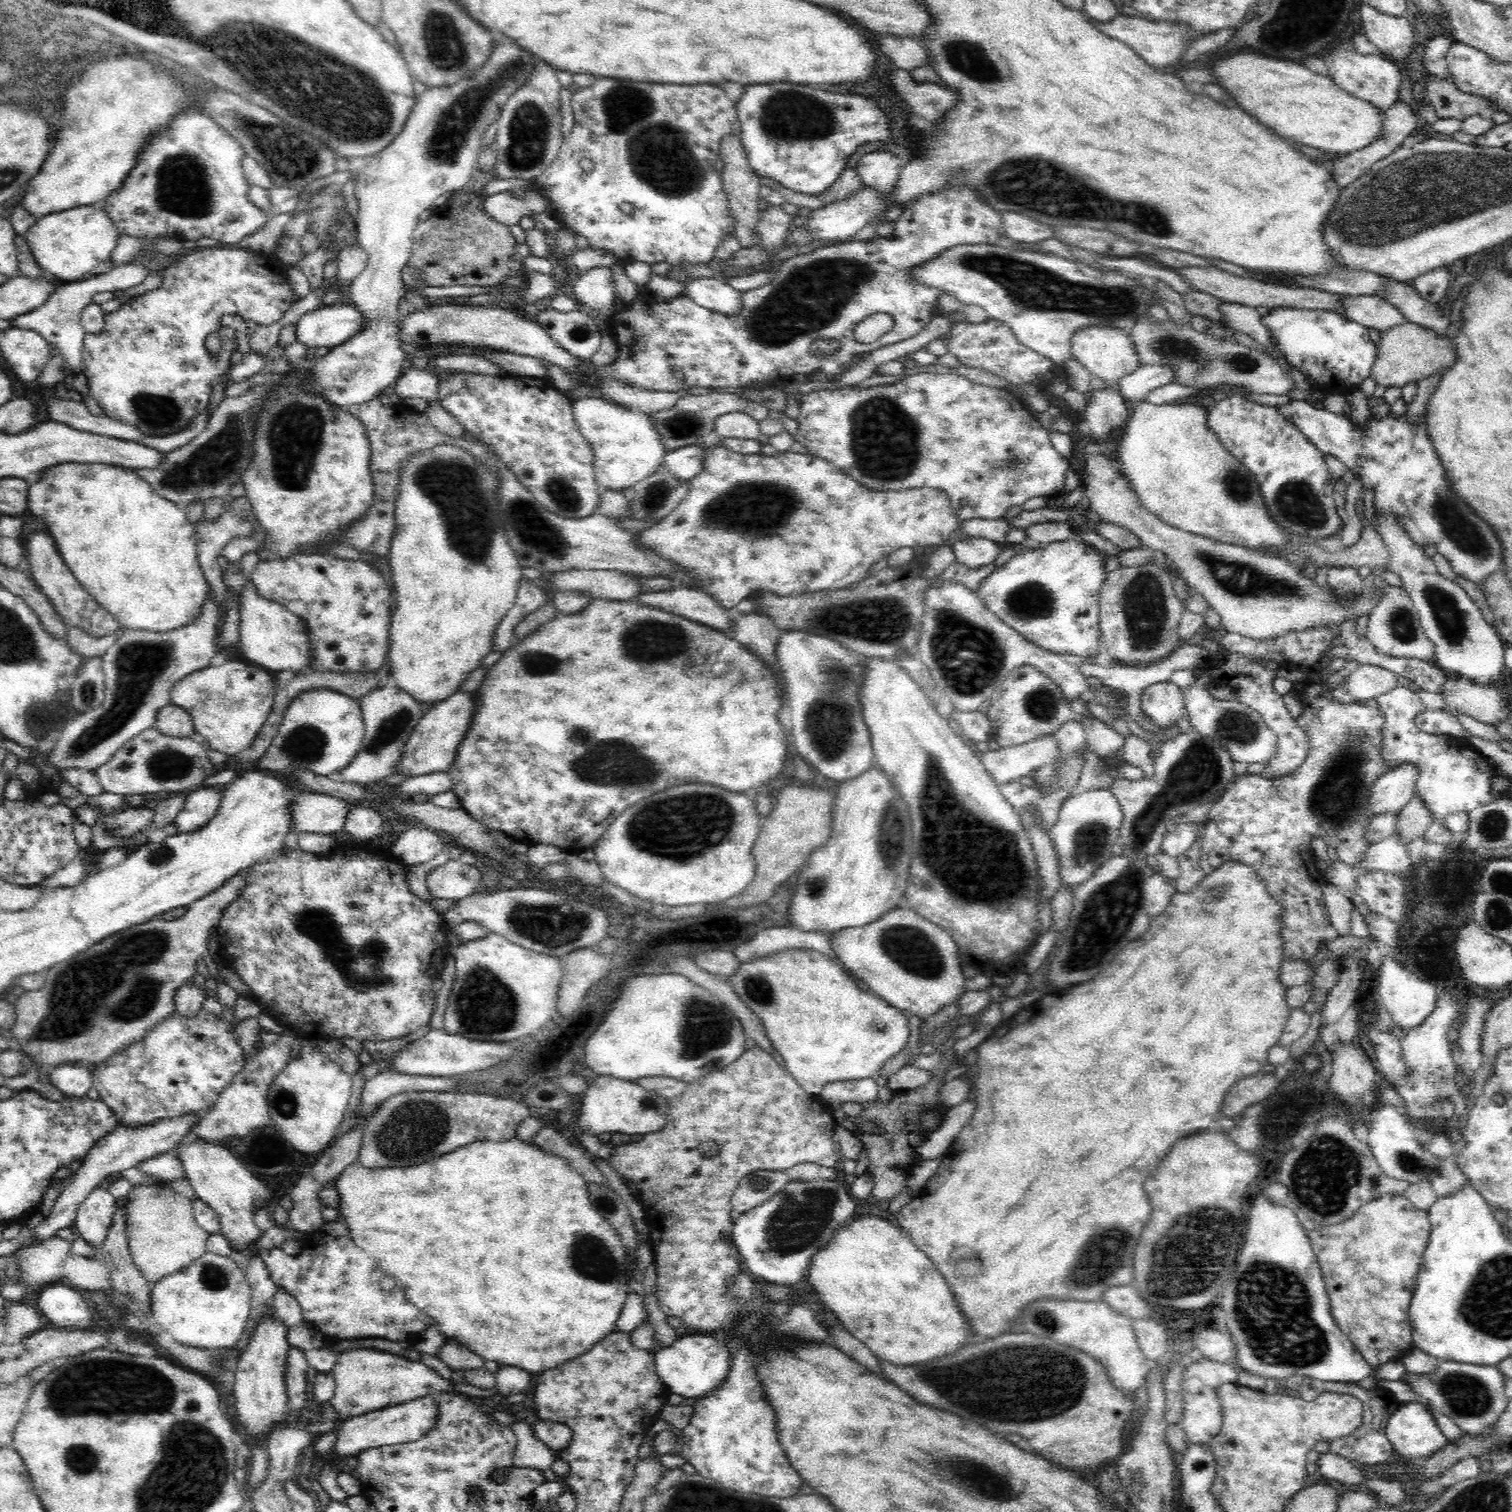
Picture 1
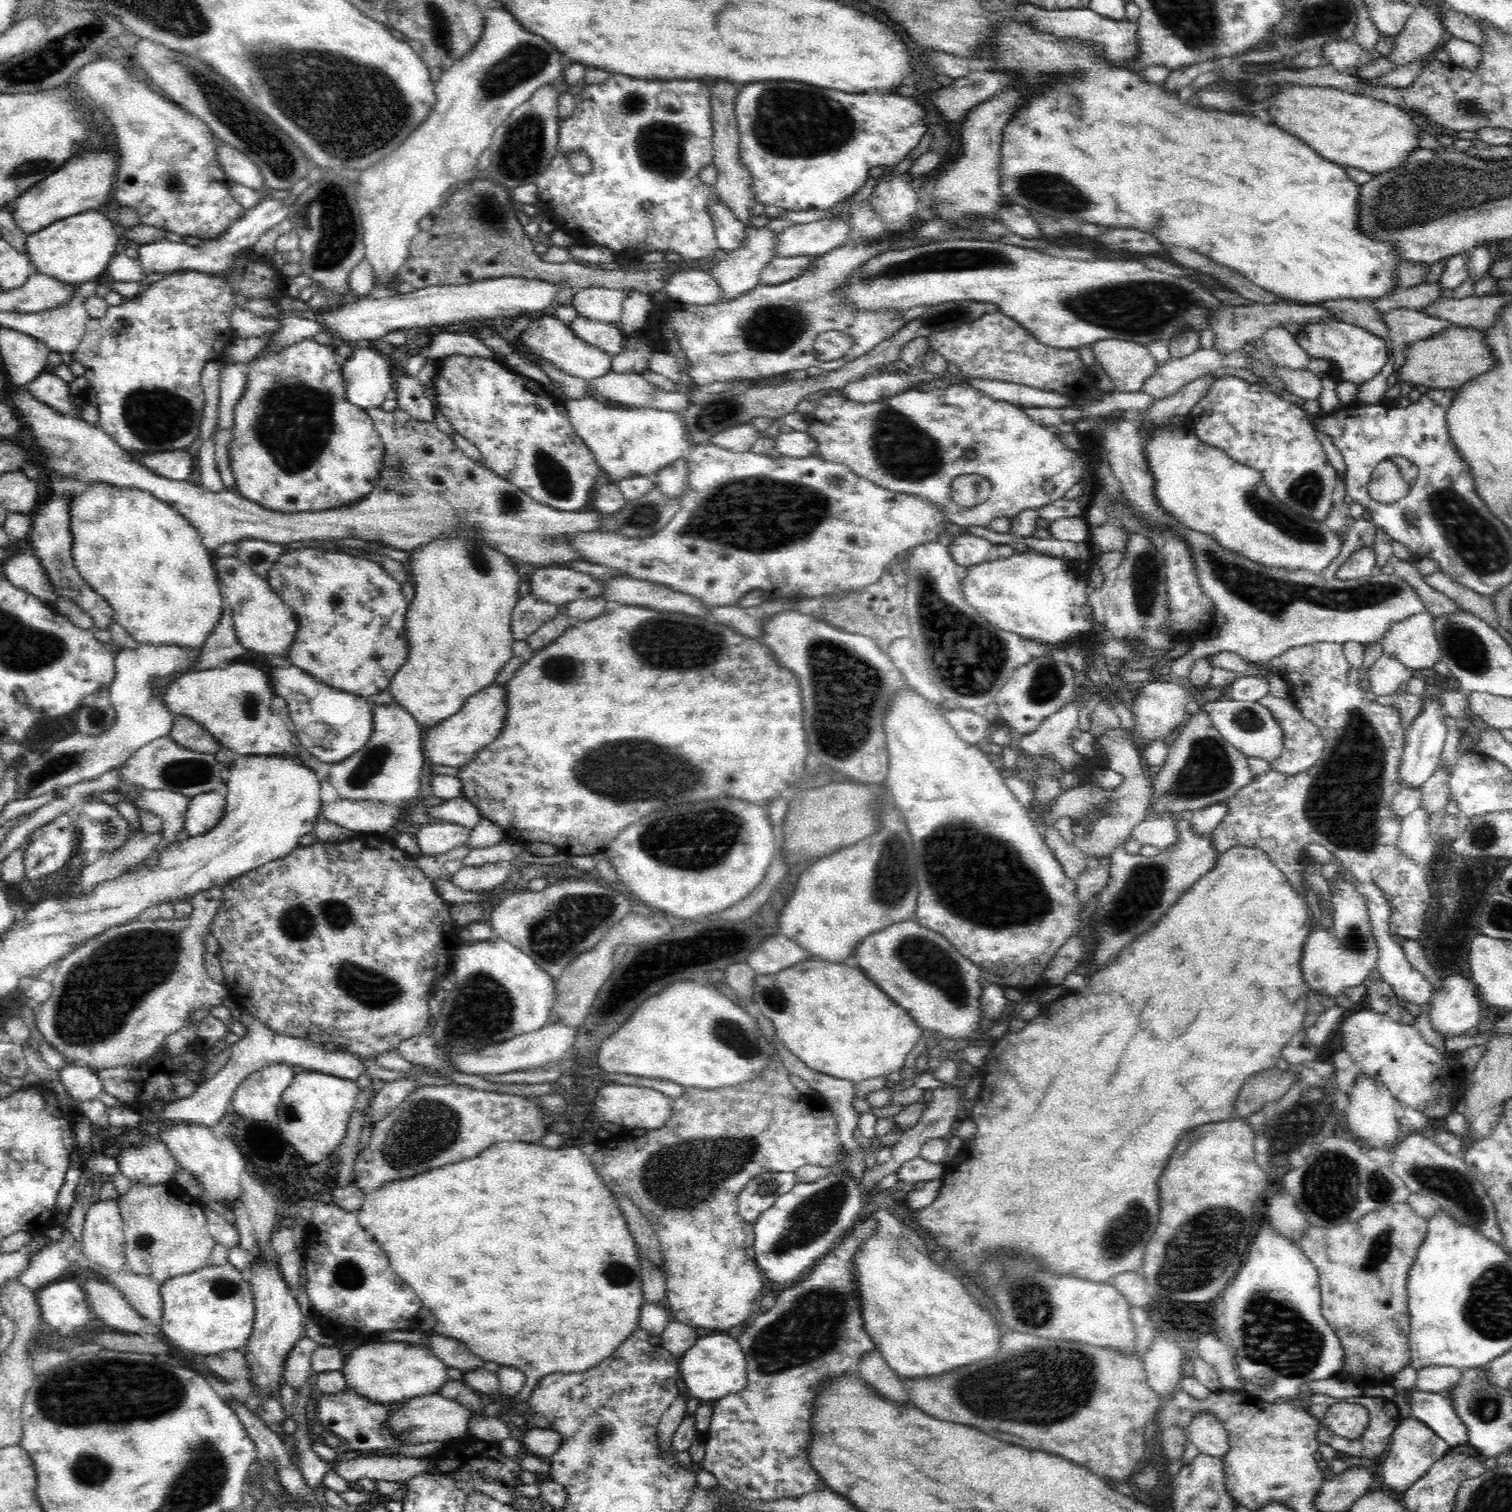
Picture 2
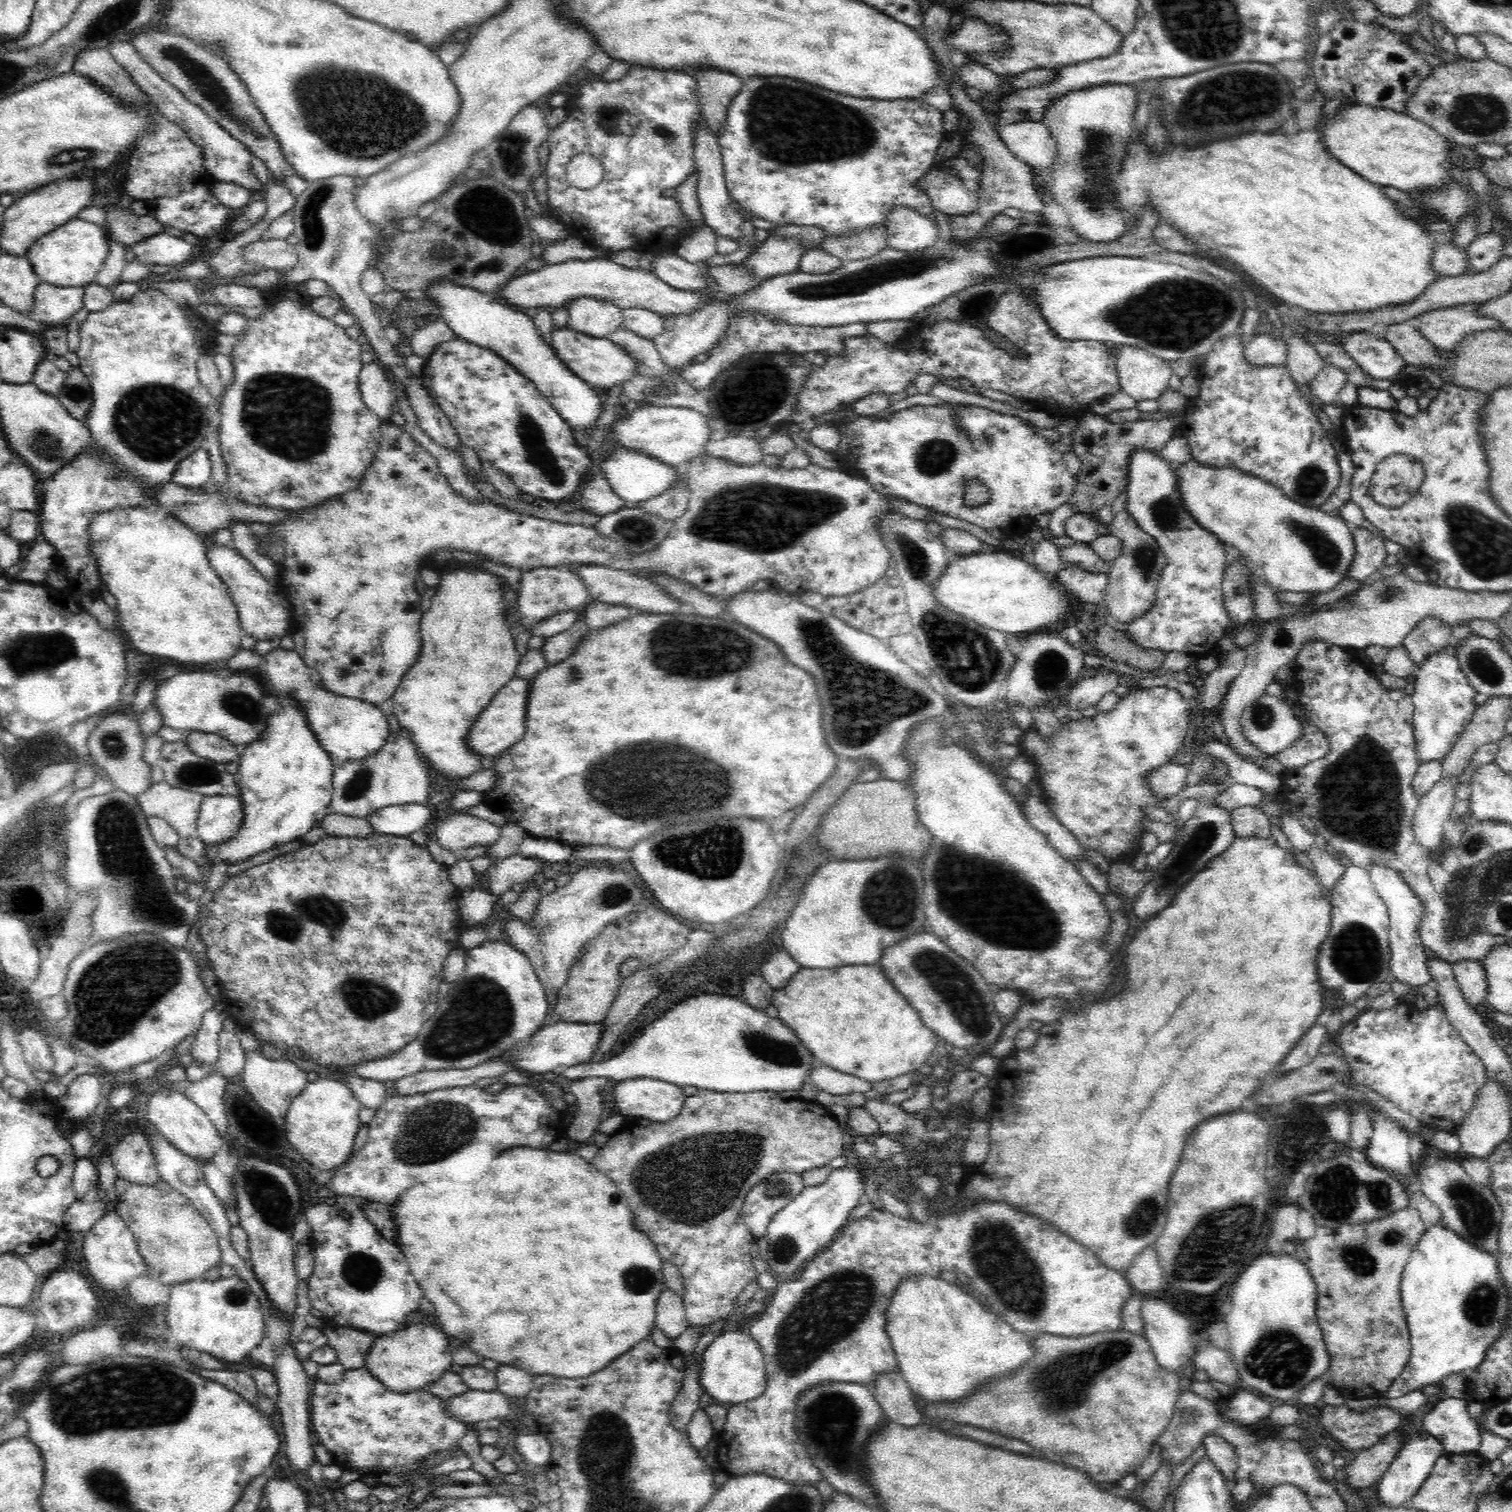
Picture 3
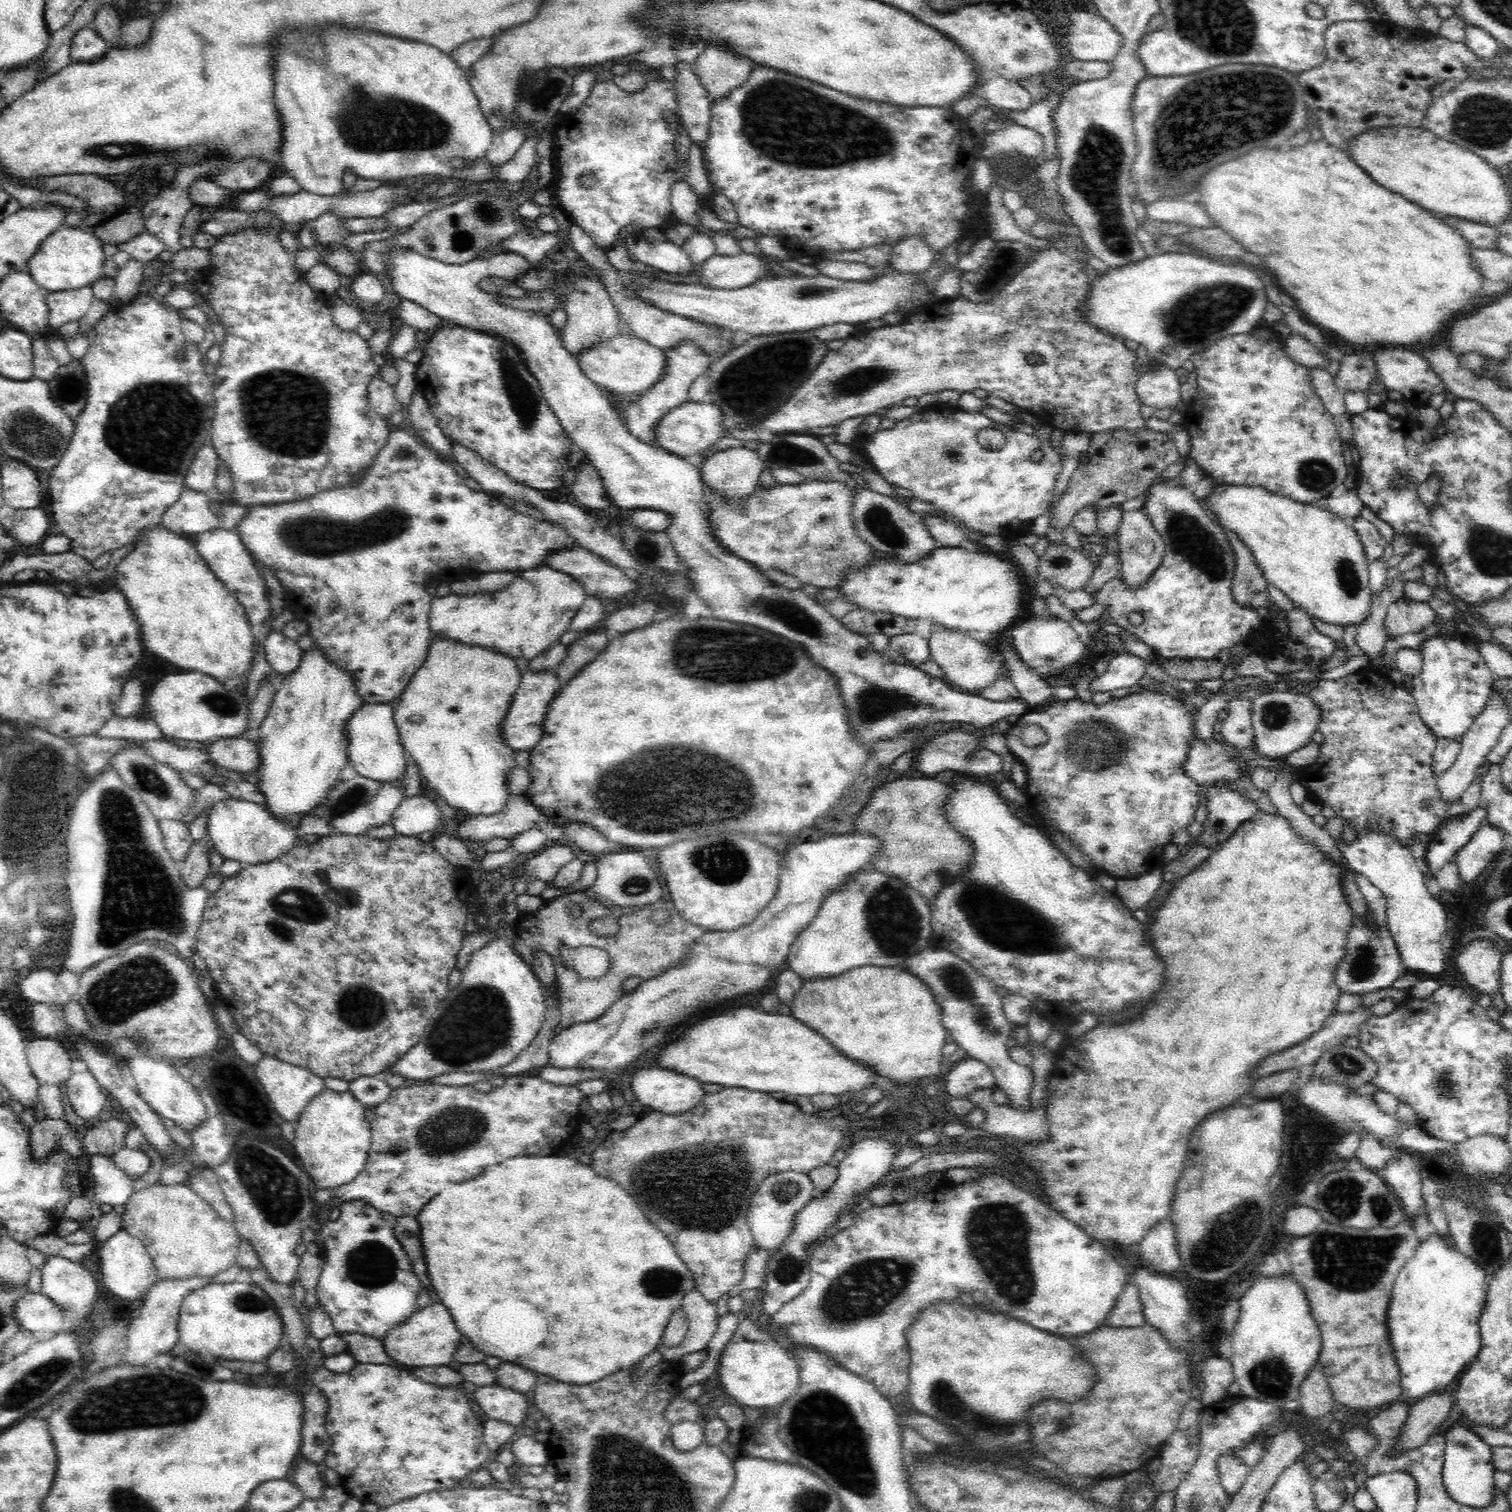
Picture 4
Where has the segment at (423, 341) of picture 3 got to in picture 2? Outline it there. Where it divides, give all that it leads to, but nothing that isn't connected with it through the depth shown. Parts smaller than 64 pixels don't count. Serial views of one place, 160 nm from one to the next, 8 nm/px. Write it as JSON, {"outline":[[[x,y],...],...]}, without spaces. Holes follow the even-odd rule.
{"outline":[[[442,332],[432,338],[432,342],[417,351],[425,359],[443,359],[452,354],[490,358],[502,363],[502,357],[480,343],[477,338],[462,332]]]}

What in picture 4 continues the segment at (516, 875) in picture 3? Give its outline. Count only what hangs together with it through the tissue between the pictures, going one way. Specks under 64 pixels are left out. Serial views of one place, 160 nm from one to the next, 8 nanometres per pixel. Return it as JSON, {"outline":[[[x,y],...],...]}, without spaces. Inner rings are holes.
{"outline":[[[565,841],[547,845],[536,857],[524,862],[524,878],[536,877],[544,884],[549,883],[566,864],[577,859],[574,849],[572,844],[567,844]]]}

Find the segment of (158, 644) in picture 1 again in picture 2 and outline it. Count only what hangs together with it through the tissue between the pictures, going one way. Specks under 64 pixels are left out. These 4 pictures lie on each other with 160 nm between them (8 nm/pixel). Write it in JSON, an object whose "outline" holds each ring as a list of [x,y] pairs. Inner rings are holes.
{"outline":[[[139,644],[137,649],[116,648],[116,678],[108,689],[111,706],[116,711],[116,724],[108,732],[96,736],[86,736],[81,732],[68,735],[52,744],[48,752],[40,752],[39,759],[34,764],[26,764],[17,769],[15,800],[34,799],[54,792],[56,788],[68,788],[84,780],[94,780],[104,772],[121,766],[148,742],[168,737],[176,716],[165,705],[164,690],[159,696],[152,693],[151,681],[166,674],[183,673],[194,664],[200,651],[201,648],[190,650],[167,644]]]}

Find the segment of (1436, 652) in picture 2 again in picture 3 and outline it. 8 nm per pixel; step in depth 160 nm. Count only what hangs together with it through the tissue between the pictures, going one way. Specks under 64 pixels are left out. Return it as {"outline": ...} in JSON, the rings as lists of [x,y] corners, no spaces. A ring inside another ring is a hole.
{"outline":[[[1424,617],[1419,624],[1404,638],[1404,648],[1410,653],[1414,664],[1424,662],[1433,652],[1446,649],[1450,642],[1450,625],[1434,617]]]}

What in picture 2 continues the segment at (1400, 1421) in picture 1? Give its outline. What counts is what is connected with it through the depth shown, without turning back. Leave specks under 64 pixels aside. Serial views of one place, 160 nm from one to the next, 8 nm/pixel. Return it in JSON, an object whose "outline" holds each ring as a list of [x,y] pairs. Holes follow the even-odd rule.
{"outline":[[[1402,1419],[1390,1436],[1390,1449],[1383,1462],[1384,1484],[1398,1494],[1404,1494],[1416,1480],[1420,1480],[1437,1460],[1440,1460],[1449,1449],[1449,1444],[1440,1438],[1424,1423],[1414,1419]]]}

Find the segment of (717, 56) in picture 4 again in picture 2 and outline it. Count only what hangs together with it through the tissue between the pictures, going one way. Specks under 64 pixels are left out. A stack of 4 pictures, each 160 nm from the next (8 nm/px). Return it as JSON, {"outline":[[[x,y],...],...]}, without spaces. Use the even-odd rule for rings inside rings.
{"outline":[[[718,79],[718,82],[710,87],[711,115],[712,123],[714,123],[712,137],[714,147],[713,164],[717,169],[717,180],[714,187],[722,203],[734,211],[738,221],[742,221],[744,225],[748,226],[752,218],[750,210],[756,206],[757,201],[751,189],[750,171],[741,163],[739,156],[739,130],[735,116],[735,100],[738,90],[734,84],[732,81]]]}

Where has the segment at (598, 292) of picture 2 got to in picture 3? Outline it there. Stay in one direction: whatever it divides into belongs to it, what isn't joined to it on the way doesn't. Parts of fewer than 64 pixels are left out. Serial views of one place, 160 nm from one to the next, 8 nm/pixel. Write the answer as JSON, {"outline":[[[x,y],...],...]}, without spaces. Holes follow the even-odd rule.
{"outline":[[[578,297],[565,307],[570,319],[567,328],[590,337],[604,338],[623,327],[622,308],[596,297]]]}

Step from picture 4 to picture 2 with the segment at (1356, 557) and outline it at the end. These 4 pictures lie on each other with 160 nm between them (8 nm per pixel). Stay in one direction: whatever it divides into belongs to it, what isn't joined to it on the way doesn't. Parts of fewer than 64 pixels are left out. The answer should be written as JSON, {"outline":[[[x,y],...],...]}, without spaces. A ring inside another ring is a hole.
{"outline":[[[1170,422],[1158,424],[1148,427],[1143,434],[1145,440],[1149,441],[1145,445],[1145,454],[1156,479],[1154,495],[1158,505],[1186,528],[1209,534],[1224,548],[1268,568],[1307,570],[1312,574],[1322,574],[1340,554],[1343,540],[1338,531],[1329,528],[1324,521],[1310,519],[1284,505],[1264,483],[1259,470],[1242,465],[1221,449],[1204,444],[1189,424],[1181,427]]]}

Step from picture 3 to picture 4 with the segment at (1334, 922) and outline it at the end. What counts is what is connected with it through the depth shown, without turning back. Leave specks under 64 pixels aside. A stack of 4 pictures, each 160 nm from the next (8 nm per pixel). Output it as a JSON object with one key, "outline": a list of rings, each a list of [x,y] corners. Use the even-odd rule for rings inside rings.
{"outline":[[[1356,874],[1356,881],[1360,887],[1360,893],[1368,901],[1368,907],[1373,915],[1358,918],[1357,914],[1352,914],[1354,918],[1352,918],[1352,926],[1348,930],[1346,956],[1338,964],[1334,980],[1342,993],[1363,995],[1366,992],[1374,992],[1374,990],[1392,986],[1405,970],[1396,942],[1392,939],[1387,927],[1387,902],[1384,893],[1368,882],[1368,878],[1364,878],[1360,874]],[[1372,927],[1374,930],[1371,930]]]}

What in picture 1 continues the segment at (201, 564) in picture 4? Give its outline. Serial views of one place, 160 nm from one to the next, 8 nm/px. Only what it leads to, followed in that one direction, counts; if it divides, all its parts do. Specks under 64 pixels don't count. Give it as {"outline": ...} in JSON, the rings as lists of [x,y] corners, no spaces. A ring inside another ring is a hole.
{"outline":[[[70,463],[59,465],[42,470],[39,480],[28,486],[28,510],[33,516],[43,520],[44,529],[54,537],[58,553],[62,555],[64,563],[70,568],[72,574],[97,602],[106,609],[118,621],[119,626],[130,630],[146,630],[150,632],[170,632],[182,626],[188,626],[188,622],[196,620],[204,608],[204,602],[209,598],[210,585],[202,573],[202,567],[198,563],[197,529],[195,525],[188,521],[185,508],[176,503],[161,497],[152,488],[152,485],[143,478],[140,478],[134,468],[122,467],[118,465],[102,464],[79,464]]]}

